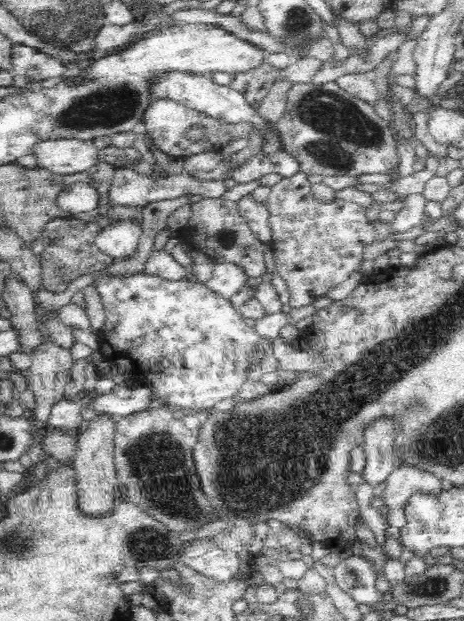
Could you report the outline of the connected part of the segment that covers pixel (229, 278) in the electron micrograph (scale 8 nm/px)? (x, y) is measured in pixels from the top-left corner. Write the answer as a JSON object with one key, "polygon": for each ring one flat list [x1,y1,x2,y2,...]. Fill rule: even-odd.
{"polygon":[[221,264,214,268,211,279,204,284,217,297,229,300,246,287,248,279,239,267]]}

